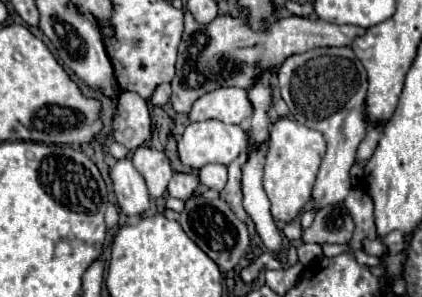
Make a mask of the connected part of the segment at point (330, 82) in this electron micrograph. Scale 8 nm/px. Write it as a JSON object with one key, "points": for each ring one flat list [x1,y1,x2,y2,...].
{"points":[[317,47,283,61,279,67,279,87,293,117,309,129,321,131,327,141,327,153,313,187,313,209,317,211,329,203,341,203,351,191,349,169,355,163,357,147,369,127,369,119,365,115,365,67,351,47]]}

